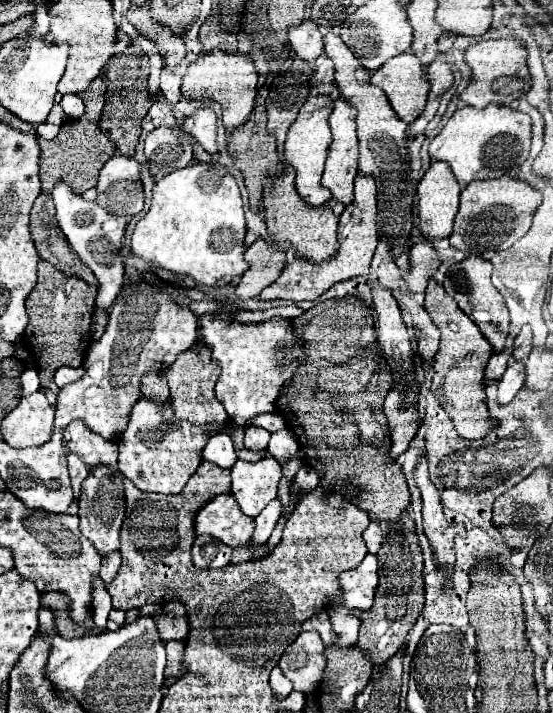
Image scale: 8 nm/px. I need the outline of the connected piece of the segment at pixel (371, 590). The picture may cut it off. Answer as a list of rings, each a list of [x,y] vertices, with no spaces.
[[[367,554],[357,568],[339,574],[339,590],[335,594],[327,596],[327,608],[331,610],[329,612],[329,622],[331,622],[333,634],[337,636],[335,646],[347,646],[347,648],[355,646],[355,642],[359,638],[361,620],[353,612],[355,610],[359,610],[359,612],[369,612],[371,610],[373,600],[375,600],[375,592],[377,592],[377,584],[379,584],[379,578],[377,578],[377,556],[373,556],[373,554]]]

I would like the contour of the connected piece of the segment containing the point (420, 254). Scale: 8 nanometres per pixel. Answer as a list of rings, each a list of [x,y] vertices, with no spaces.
[[[421,240],[411,248],[411,268],[403,276],[407,288],[411,292],[423,292],[427,288],[427,282],[435,276],[437,268],[441,266],[441,260],[429,240]]]

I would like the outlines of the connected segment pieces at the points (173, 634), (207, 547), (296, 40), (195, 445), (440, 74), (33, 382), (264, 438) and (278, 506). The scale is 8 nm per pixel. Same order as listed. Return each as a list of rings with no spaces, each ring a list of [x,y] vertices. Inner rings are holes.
[[[173,600],[163,604],[163,610],[163,614],[153,616],[159,626],[161,640],[183,640],[189,634],[189,618],[185,606],[179,600]]]
[[[197,536],[193,544],[193,564],[197,568],[223,568],[231,564],[233,550],[213,536]]]
[[[303,20],[289,30],[289,42],[301,60],[315,62],[323,54],[323,36],[315,20]]]
[[[141,396],[131,410],[129,424],[119,444],[119,472],[143,492],[179,494],[201,464],[201,452],[207,440],[224,427],[225,423],[193,425],[177,418],[169,402],[165,408],[159,408],[151,398]]]
[[[439,54],[427,68],[429,72],[429,82],[431,82],[431,92],[427,98],[427,106],[423,110],[423,114],[409,126],[411,134],[421,134],[425,130],[425,126],[433,120],[437,108],[439,108],[439,100],[441,96],[453,86],[453,70],[451,64],[447,62],[447,58],[443,54]]]
[[[33,366],[25,368],[25,372],[21,374],[21,384],[23,384],[23,396],[29,396],[31,392],[39,390],[39,376]]]
[[[249,426],[245,430],[245,438],[243,438],[243,444],[248,450],[253,452],[263,452],[267,450],[267,442],[269,442],[269,432],[263,430],[263,428],[257,428],[257,426]]]
[[[279,498],[271,500],[271,502],[263,508],[263,512],[255,518],[257,526],[255,526],[255,532],[253,532],[253,546],[265,544],[265,542],[269,540],[275,524],[277,524],[277,520],[279,520],[279,516],[281,516],[281,512],[283,512],[283,504],[281,504]]]

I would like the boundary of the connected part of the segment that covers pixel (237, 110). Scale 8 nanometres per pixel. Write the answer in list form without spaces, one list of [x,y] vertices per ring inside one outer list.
[[[213,48],[209,54],[191,62],[181,82],[181,92],[187,100],[215,100],[223,108],[223,124],[227,132],[233,132],[245,118],[249,118],[257,94],[257,70],[249,54],[227,54],[221,48]]]

